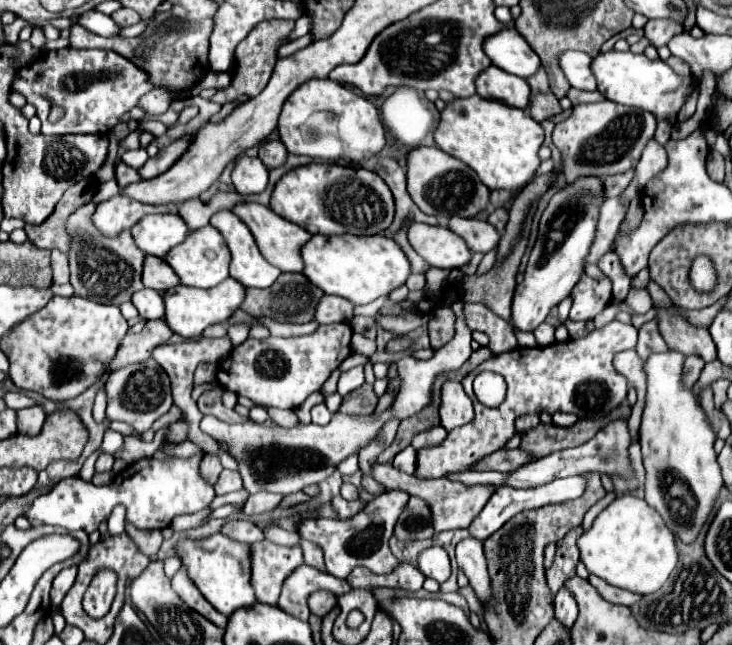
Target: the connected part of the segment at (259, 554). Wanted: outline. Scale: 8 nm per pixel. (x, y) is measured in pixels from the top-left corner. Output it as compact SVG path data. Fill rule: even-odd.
M269 540L251 544L251 586L263 604L277 604L285 578L303 564L301 546L279 546Z

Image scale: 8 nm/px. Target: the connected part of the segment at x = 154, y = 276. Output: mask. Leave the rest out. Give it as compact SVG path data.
M145 256L143 260L143 286L145 288L165 292L177 284L179 284L179 278L165 260L155 258L155 256Z

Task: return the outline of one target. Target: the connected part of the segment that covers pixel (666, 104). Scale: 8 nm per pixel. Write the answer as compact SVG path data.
M617 50L601 52L597 58L593 58L591 70L597 80L597 90L607 100L613 100L625 106L637 106L657 116L659 124L657 124L655 138L659 144L665 144L671 134L671 124L667 124L665 118L675 122L677 112L683 106L685 98L697 86L693 76L687 76L687 78L677 76L663 60L649 60L645 54L633 54L633 52L617 52Z

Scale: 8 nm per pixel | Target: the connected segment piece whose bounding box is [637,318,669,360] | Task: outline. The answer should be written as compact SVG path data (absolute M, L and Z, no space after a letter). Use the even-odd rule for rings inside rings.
M657 318L643 324L639 328L639 342L637 342L637 354L647 360L651 354L655 352L663 352L663 350L669 350L669 346L665 344L663 336L659 334L659 326L657 326Z

